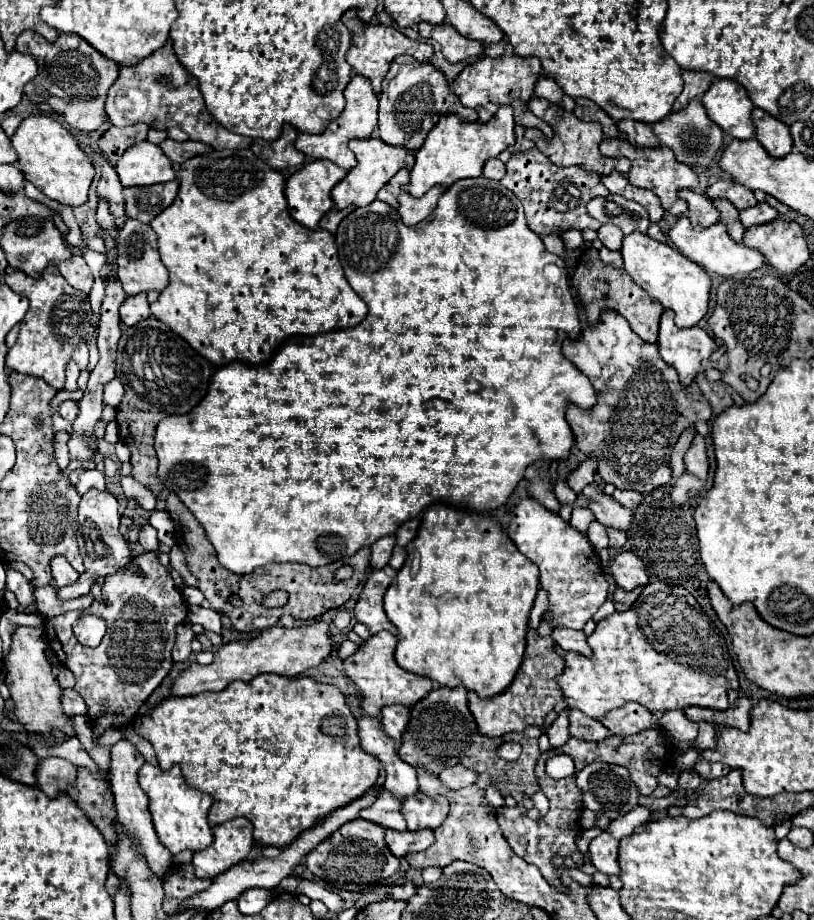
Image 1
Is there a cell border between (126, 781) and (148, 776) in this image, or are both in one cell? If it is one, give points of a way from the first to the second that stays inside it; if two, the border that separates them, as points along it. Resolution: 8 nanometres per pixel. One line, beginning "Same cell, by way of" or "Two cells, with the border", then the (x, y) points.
Two cells, with the border (146, 762), (139, 771), (138, 782), (141, 789), (148, 795), (149, 811), (152, 815), (152, 822), (157, 837), (171, 853)

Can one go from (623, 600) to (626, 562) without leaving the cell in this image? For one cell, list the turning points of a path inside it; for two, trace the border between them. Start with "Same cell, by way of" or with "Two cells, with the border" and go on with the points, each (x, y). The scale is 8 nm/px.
Two cells, with the border (617, 588), (624, 589), (625, 591), (633, 591), (633, 589), (636, 589), (637, 587), (642, 588)

